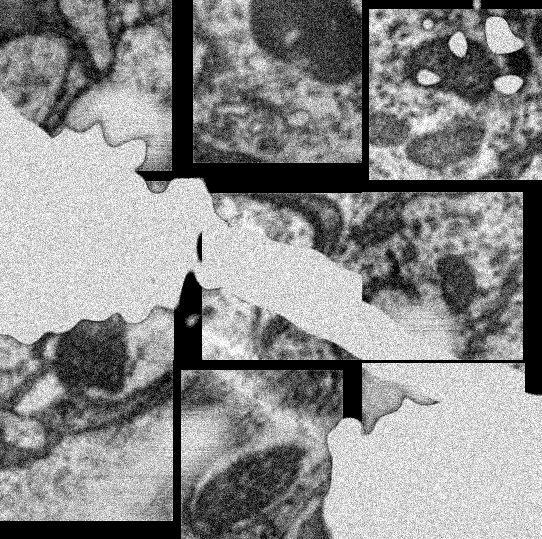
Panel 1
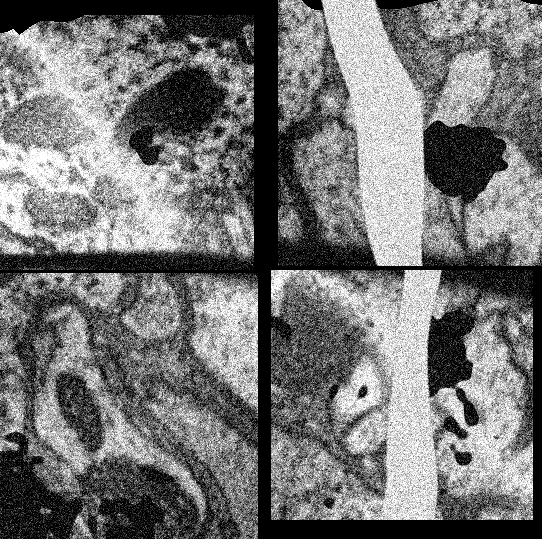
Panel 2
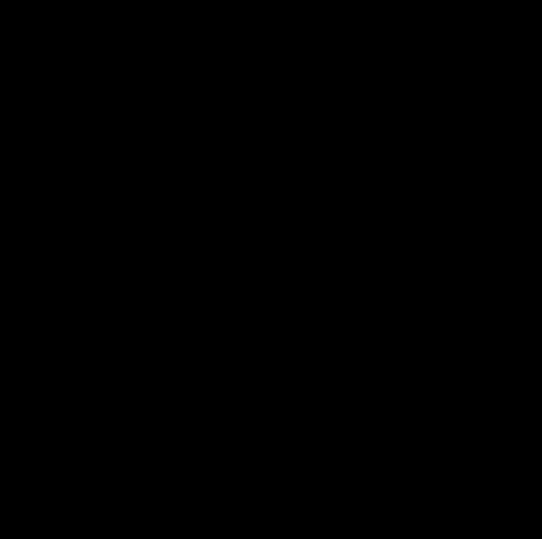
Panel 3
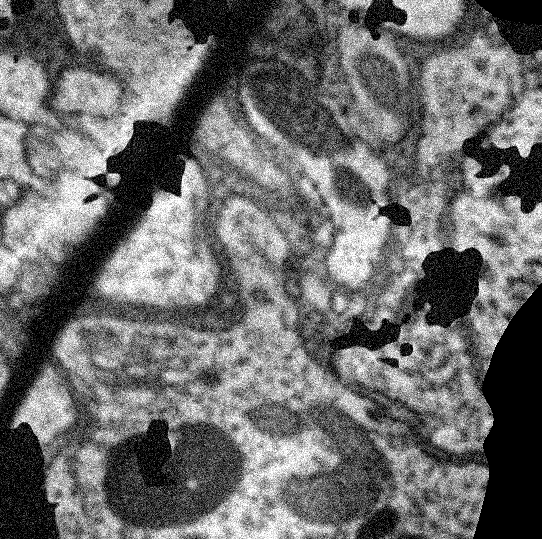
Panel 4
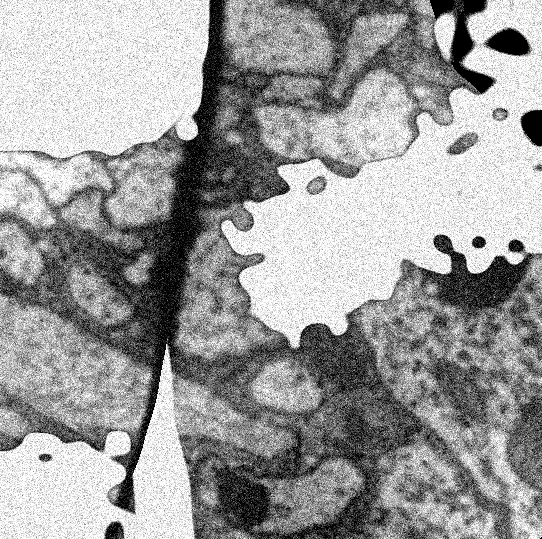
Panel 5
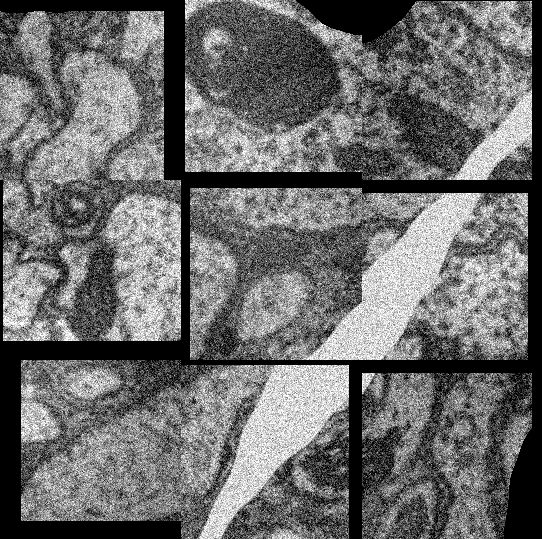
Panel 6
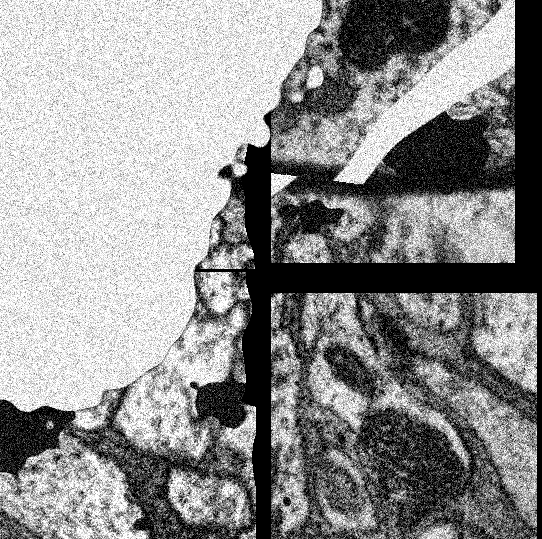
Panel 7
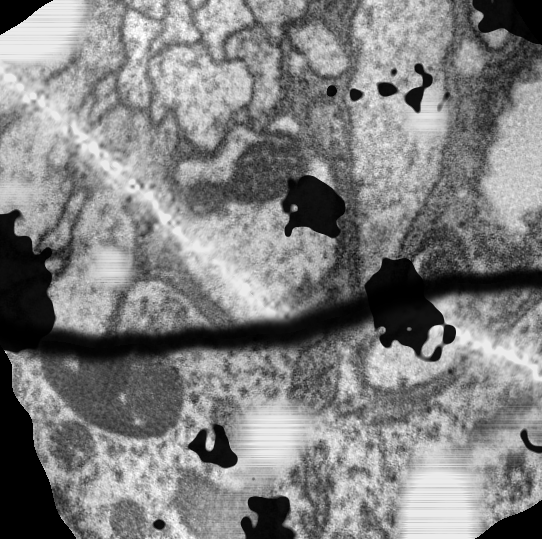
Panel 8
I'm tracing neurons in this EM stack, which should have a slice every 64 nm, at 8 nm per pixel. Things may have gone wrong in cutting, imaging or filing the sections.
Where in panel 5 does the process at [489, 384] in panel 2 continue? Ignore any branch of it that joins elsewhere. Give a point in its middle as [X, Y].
[59, 181]

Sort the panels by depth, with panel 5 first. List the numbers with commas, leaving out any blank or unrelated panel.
5, 6, 8, 4, 1, 7, 2

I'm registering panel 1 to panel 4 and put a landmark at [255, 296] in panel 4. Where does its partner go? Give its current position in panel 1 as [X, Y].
[355, 240]

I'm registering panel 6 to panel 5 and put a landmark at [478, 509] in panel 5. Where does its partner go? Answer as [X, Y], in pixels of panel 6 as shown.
[497, 259]

